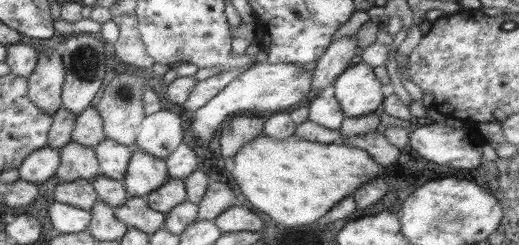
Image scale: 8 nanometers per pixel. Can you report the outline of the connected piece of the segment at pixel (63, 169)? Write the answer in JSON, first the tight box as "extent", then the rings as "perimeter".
{"extent":[55,141,100,182],"perimeter":[[[70,141],[59,148],[59,164],[55,172],[59,181],[72,182],[76,178],[91,180],[98,175],[100,169],[93,147]]]}

